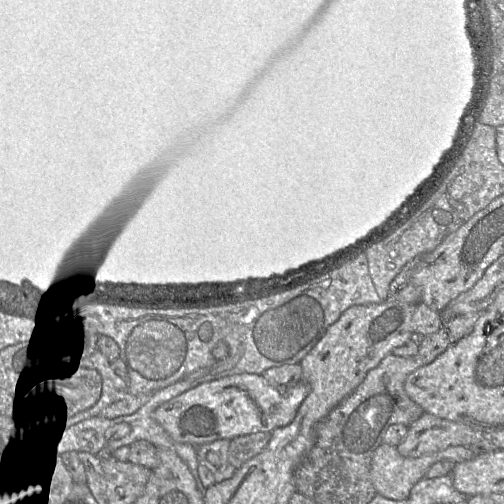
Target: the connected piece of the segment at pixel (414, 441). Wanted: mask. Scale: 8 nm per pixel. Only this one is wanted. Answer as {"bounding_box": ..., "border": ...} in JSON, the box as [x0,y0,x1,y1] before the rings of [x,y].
{"bounding_box":[396,413,484,458],"border":[[[424,413],[408,427],[405,438],[396,446],[400,455],[409,458],[438,452],[451,446],[468,446],[470,443],[484,438],[484,431],[473,429],[465,424],[452,422],[429,413]]]}

